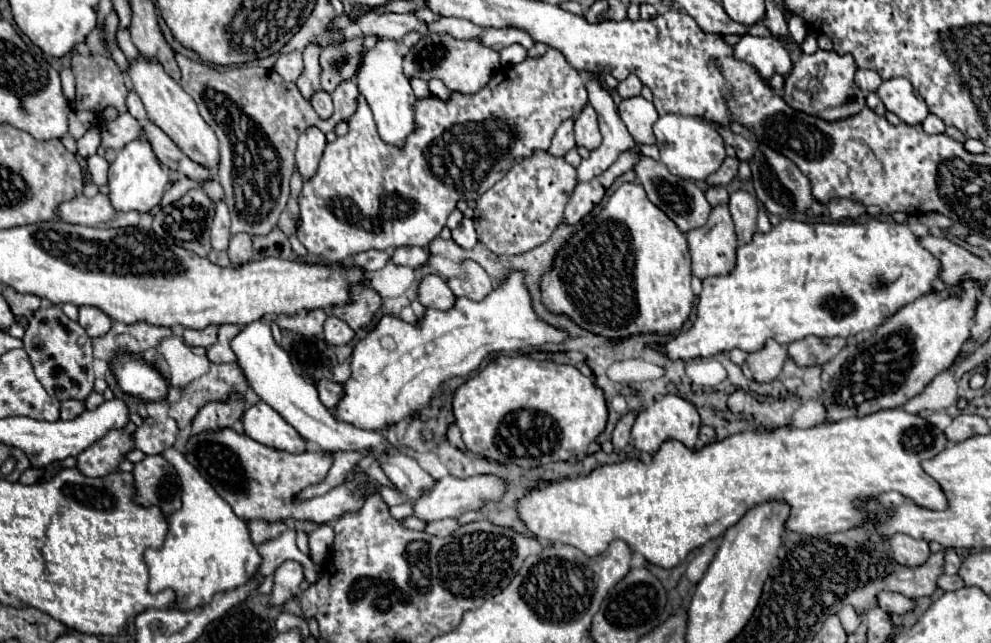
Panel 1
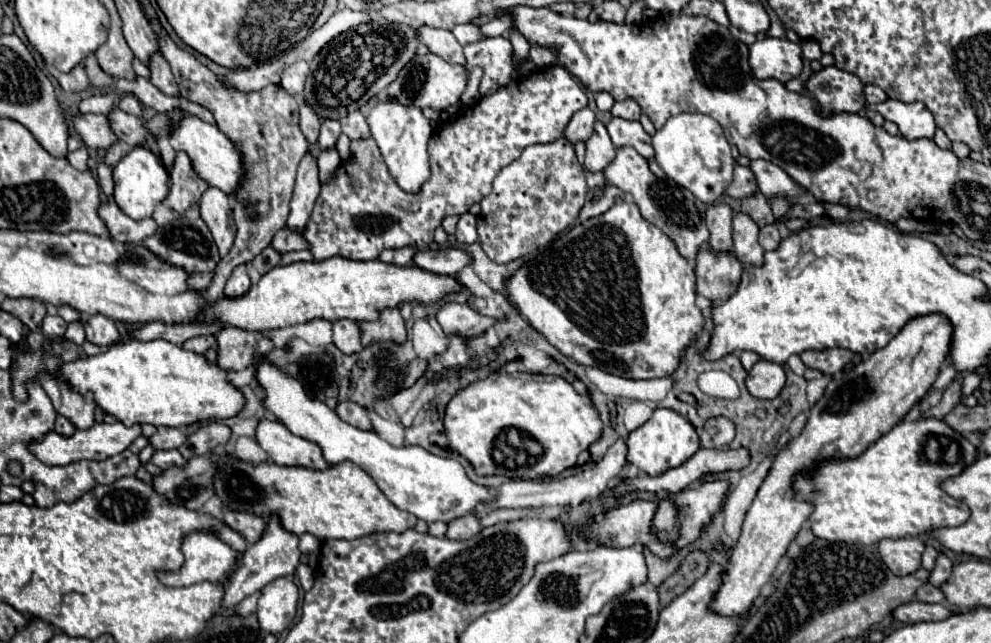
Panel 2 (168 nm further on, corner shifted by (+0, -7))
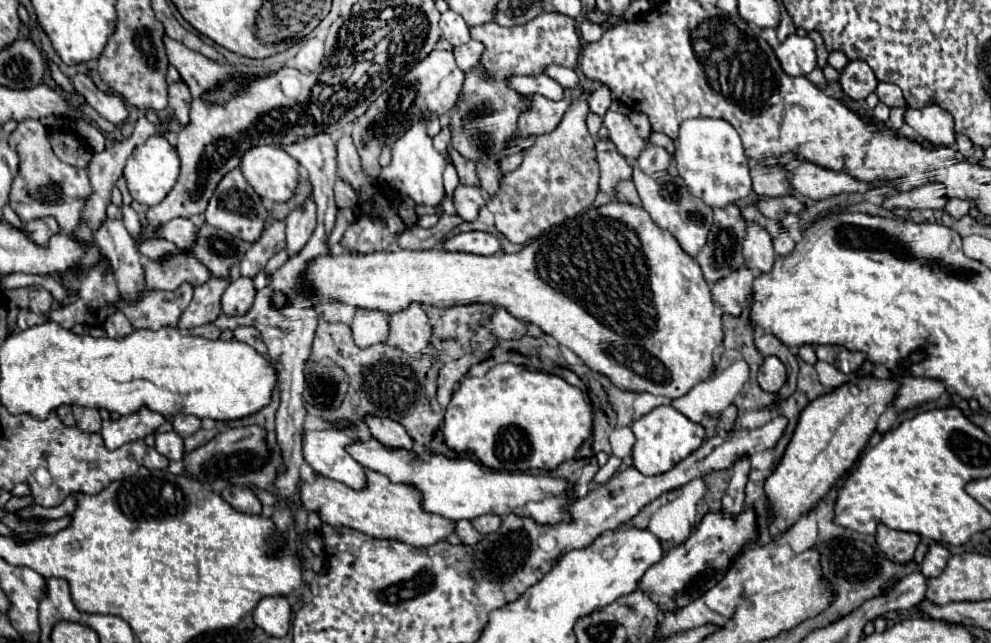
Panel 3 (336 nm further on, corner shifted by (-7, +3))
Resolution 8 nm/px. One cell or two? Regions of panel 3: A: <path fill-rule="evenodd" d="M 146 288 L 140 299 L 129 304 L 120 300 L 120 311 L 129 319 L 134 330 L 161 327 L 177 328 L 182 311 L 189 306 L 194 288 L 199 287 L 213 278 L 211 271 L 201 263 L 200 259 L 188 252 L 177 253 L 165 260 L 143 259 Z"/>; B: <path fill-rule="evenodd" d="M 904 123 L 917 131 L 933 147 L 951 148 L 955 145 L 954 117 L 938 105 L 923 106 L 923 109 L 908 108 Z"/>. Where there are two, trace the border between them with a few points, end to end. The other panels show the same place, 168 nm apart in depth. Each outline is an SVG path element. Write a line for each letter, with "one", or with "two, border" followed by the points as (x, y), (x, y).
A: two, border (146, 288), (149, 290), (174, 290), (185, 282), (193, 288)
B: one

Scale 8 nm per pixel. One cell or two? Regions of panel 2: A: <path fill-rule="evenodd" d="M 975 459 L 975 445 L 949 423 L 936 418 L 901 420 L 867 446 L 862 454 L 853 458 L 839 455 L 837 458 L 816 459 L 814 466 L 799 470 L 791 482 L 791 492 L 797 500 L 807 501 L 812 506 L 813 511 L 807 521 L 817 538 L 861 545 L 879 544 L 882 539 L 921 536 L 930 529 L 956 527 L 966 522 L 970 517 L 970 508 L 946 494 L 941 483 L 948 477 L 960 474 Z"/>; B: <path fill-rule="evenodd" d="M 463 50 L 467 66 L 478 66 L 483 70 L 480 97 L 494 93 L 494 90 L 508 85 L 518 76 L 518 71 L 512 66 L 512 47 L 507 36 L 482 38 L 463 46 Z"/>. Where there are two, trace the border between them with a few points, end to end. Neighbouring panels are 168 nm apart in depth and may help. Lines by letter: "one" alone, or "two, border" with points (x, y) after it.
A: one
B: one

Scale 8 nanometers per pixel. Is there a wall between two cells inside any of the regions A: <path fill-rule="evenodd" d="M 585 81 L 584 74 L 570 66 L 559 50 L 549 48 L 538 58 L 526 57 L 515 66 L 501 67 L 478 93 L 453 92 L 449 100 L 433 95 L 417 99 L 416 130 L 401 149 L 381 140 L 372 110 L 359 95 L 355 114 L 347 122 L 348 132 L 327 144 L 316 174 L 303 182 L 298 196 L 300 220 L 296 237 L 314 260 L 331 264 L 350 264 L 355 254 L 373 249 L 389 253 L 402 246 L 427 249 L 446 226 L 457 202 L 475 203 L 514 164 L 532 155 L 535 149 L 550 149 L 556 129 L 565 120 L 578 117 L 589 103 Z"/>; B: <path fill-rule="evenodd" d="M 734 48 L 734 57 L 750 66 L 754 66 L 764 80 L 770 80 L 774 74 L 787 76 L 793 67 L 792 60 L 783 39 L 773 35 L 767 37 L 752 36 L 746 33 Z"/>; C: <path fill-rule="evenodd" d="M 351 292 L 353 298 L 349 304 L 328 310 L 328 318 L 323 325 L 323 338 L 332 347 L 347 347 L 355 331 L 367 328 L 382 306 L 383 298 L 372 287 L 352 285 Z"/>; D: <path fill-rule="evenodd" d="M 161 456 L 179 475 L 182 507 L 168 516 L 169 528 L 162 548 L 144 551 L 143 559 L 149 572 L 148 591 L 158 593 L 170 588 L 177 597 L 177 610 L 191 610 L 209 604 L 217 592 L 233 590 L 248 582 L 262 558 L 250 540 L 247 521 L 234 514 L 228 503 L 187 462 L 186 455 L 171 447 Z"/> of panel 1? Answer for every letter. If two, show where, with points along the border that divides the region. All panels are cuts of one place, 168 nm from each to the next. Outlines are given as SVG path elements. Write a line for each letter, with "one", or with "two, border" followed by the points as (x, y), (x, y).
A: one
B: one
C: two, border (328, 314), (330, 313), (343, 319), (355, 330)
D: one

